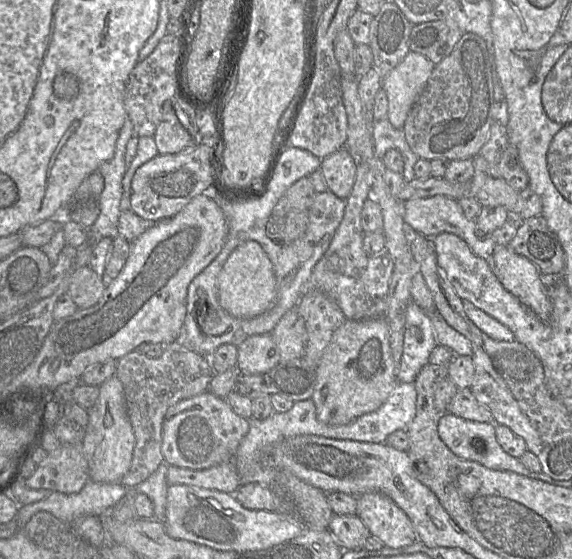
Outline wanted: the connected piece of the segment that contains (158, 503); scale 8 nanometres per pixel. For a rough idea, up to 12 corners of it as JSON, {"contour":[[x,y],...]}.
{"contour":[[164,461],[135,486],[153,503],[154,518],[164,523],[171,466]]}

